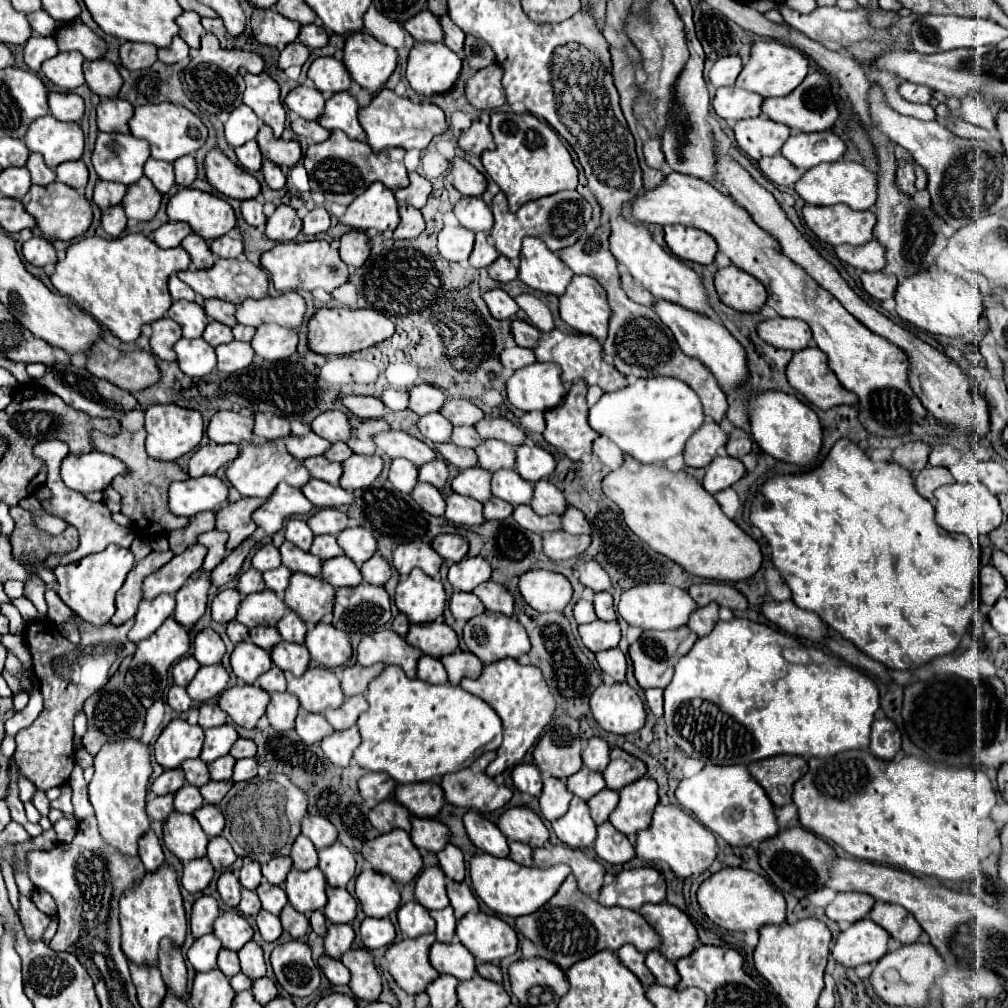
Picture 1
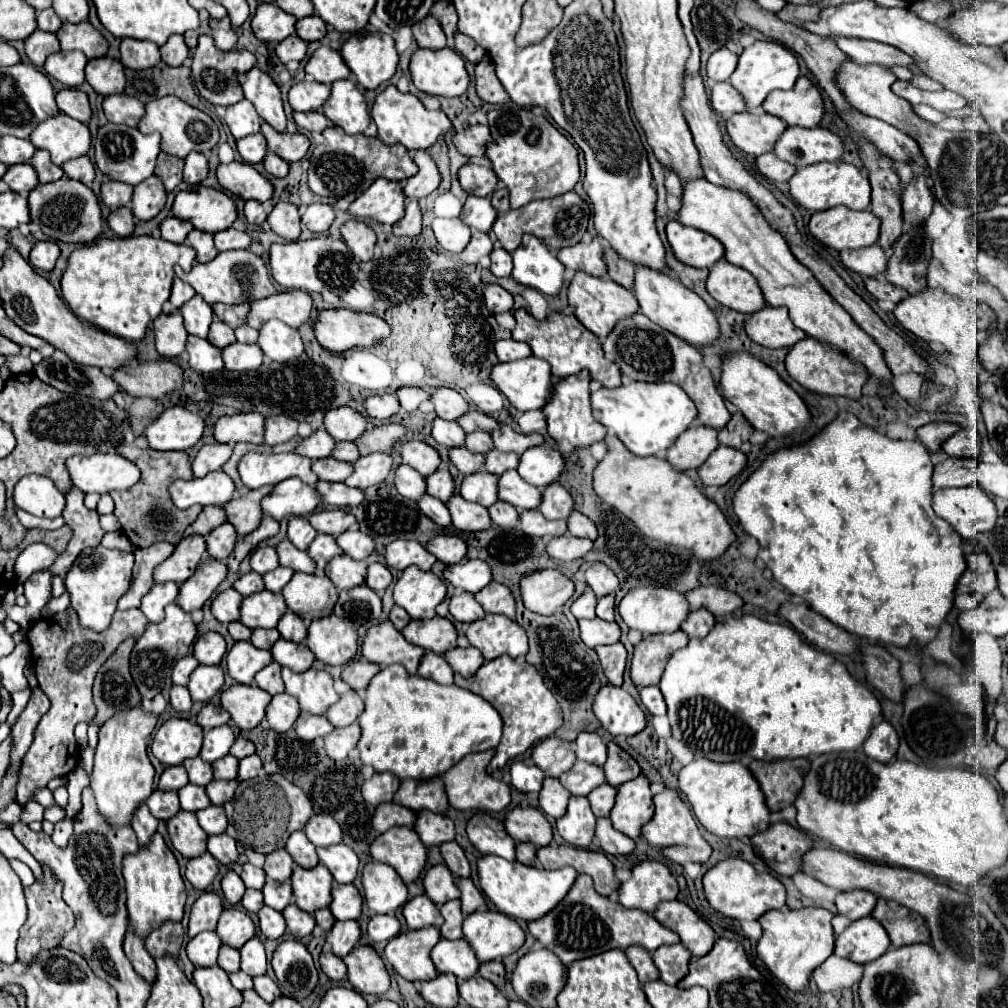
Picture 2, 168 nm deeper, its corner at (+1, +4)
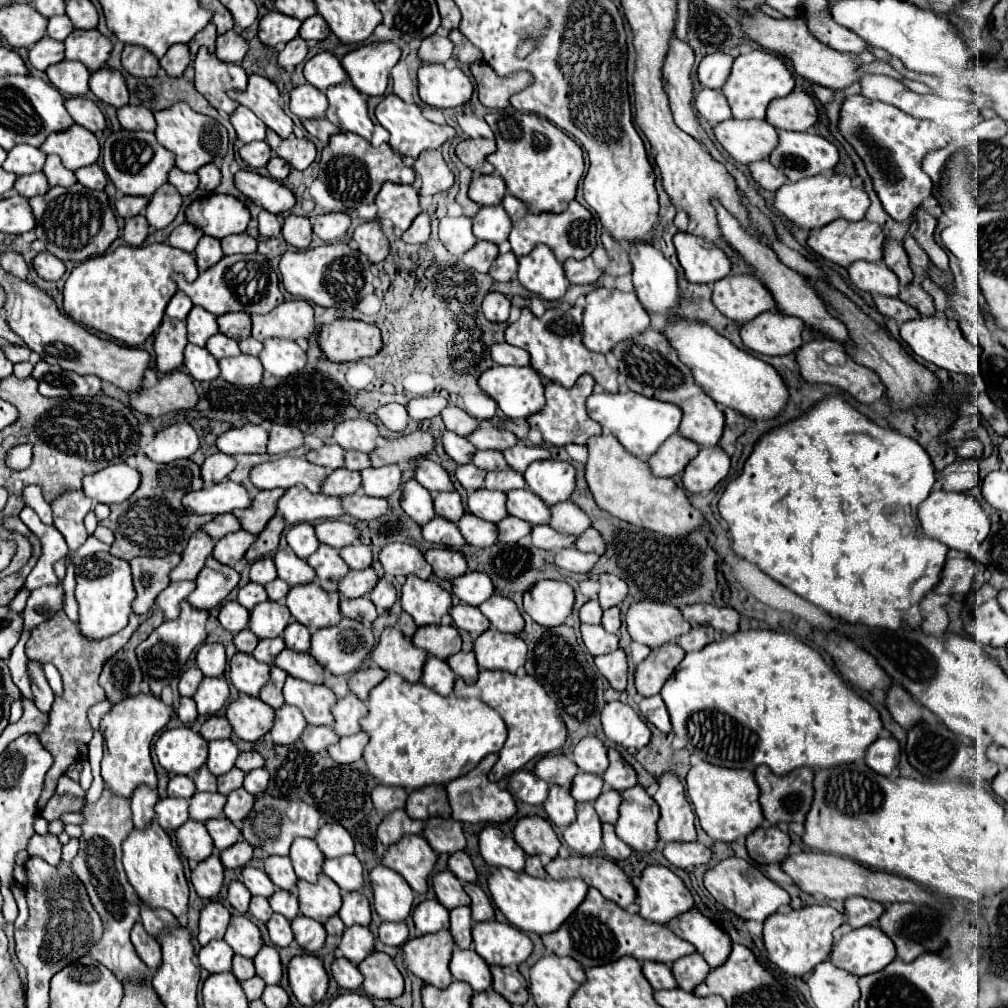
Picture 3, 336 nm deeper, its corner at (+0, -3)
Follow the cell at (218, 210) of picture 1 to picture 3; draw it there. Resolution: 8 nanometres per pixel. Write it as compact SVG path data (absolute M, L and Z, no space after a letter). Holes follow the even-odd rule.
M210 193L192 201L186 211L186 223L196 225L206 235L226 237L232 233L244 233L250 221L248 209L232 195Z

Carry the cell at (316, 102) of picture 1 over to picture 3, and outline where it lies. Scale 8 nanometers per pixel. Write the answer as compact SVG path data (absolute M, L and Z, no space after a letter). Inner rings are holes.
M306 83L290 93L290 111L300 119L322 119L328 107L326 95L314 85Z

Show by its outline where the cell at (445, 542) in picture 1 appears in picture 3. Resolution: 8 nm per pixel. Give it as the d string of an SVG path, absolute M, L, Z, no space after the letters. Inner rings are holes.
M432 547L426 551L426 561L432 565L434 575L440 579L454 579L468 571L466 559L458 549L450 547Z

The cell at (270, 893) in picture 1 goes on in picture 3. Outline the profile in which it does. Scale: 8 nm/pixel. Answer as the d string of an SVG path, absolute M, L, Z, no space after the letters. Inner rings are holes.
M276 889L274 895L268 899L272 909L280 915L284 915L286 919L294 919L300 911L298 911L298 897L294 891L282 891L282 889Z

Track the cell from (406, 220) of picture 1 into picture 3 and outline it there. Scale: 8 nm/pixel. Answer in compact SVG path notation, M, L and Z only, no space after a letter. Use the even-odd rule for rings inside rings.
M420 213L408 231L404 231L402 235L402 241L406 243L426 243L430 237L430 217L428 213Z

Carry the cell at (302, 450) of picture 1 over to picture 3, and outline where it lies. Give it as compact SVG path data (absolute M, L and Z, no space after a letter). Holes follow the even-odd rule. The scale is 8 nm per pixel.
M326 443L318 451L308 451L306 459L314 465L322 465L328 469L338 469L344 465L344 449L338 443Z

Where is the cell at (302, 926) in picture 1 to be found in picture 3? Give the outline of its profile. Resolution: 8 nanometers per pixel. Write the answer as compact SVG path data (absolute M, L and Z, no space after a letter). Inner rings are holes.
M298 915L298 917L292 919L290 923L292 923L294 939L296 939L298 945L300 945L302 949L306 949L308 953L314 953L314 951L318 951L318 949L324 945L326 931L324 931L322 923L314 921L314 919L308 919L308 917L304 917L304 915Z

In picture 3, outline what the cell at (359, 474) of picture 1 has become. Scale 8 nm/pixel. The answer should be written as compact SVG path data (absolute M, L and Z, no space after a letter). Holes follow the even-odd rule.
M398 465L368 467L360 471L362 491L370 497L390 497L402 483L402 471Z

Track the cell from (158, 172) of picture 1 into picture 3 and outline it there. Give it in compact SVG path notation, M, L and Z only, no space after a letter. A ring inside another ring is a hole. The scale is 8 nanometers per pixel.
M172 167L168 173L168 183L172 183L180 195L190 195L198 187L198 175L196 173L184 173L178 167Z

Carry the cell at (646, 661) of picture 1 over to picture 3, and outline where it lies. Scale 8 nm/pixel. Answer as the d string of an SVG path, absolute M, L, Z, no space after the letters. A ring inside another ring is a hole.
M668 643L668 645L660 645L660 649L652 649L650 655L636 665L634 681L638 693L644 697L652 697L660 693L662 685L676 671L684 655L686 655L684 649L680 649L680 645L676 643Z

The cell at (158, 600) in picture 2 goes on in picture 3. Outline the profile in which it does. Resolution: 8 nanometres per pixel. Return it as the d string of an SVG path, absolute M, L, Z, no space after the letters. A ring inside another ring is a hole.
M178 581L178 583L170 583L168 589L164 589L160 593L160 597L156 597L156 607L164 613L166 621L172 621L178 617L180 613L180 603L194 591L194 581Z

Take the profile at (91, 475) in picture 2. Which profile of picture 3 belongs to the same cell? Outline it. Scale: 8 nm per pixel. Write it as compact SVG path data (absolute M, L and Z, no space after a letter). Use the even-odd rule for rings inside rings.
M126 463L108 465L106 469L84 477L82 491L98 503L122 503L126 501L136 487L140 485L140 473Z

